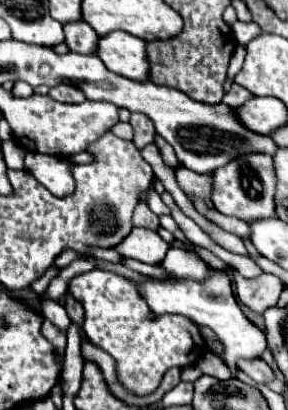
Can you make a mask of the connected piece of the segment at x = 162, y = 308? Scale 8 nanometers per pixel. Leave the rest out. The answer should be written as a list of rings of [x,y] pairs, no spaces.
[[[216,273],[214,277],[210,277],[210,281],[204,283],[182,279],[176,283],[144,283],[138,285],[138,291],[142,293],[142,297],[146,297],[150,309],[156,315],[176,313],[190,317],[196,325],[210,327],[226,347],[224,359],[228,365],[234,365],[238,359],[260,359],[262,351],[266,351],[266,337],[262,329],[242,313],[232,293],[232,281],[224,273]]]

